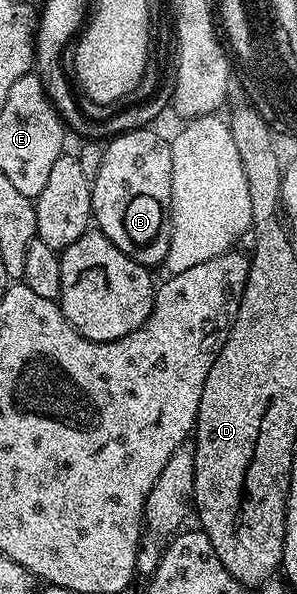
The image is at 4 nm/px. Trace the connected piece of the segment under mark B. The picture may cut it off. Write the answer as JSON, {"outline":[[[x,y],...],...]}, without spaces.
{"outline":[[[151,127],[121,133],[106,142],[101,167],[91,182],[91,216],[100,233],[106,235],[129,259],[148,267],[162,266],[171,242],[171,147]]]}

